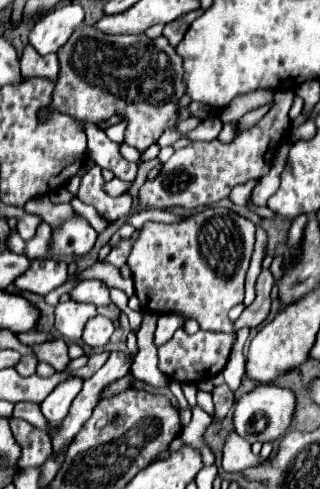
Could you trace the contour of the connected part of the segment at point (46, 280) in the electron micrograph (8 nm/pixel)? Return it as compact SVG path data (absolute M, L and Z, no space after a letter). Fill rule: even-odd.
M34 259L24 275L16 277L18 291L30 291L36 295L48 295L52 289L60 287L68 279L66 263L62 259Z

